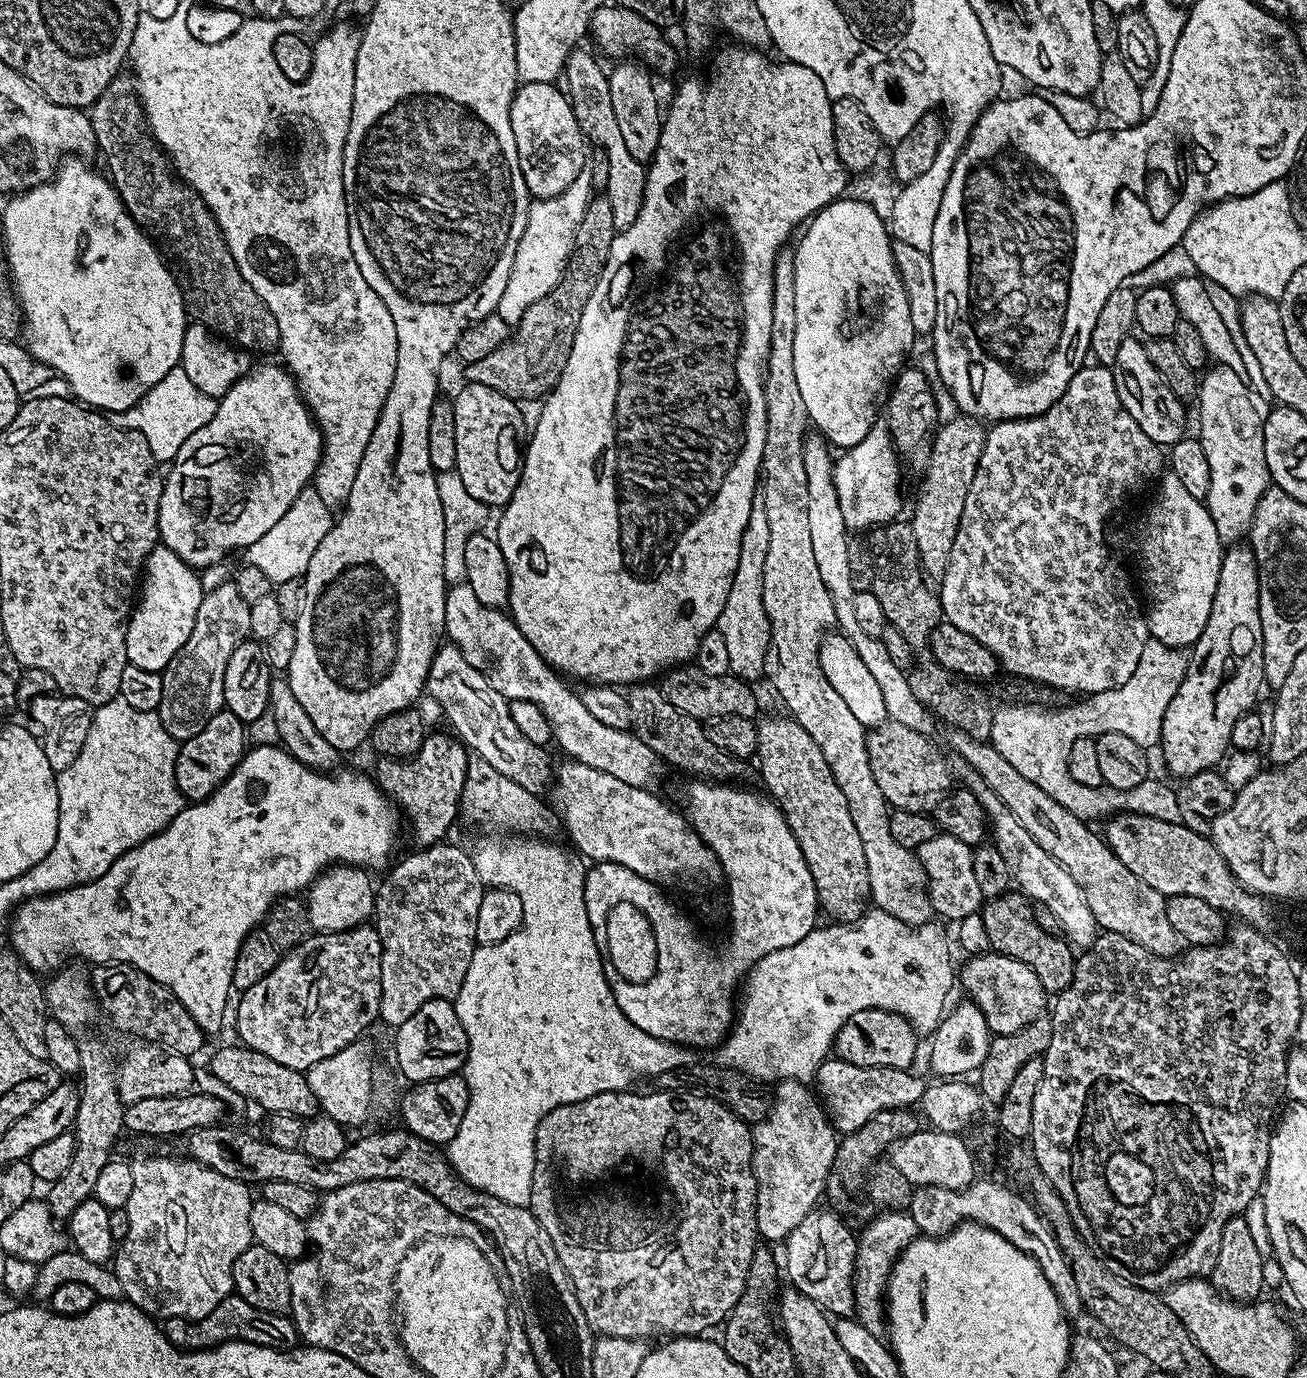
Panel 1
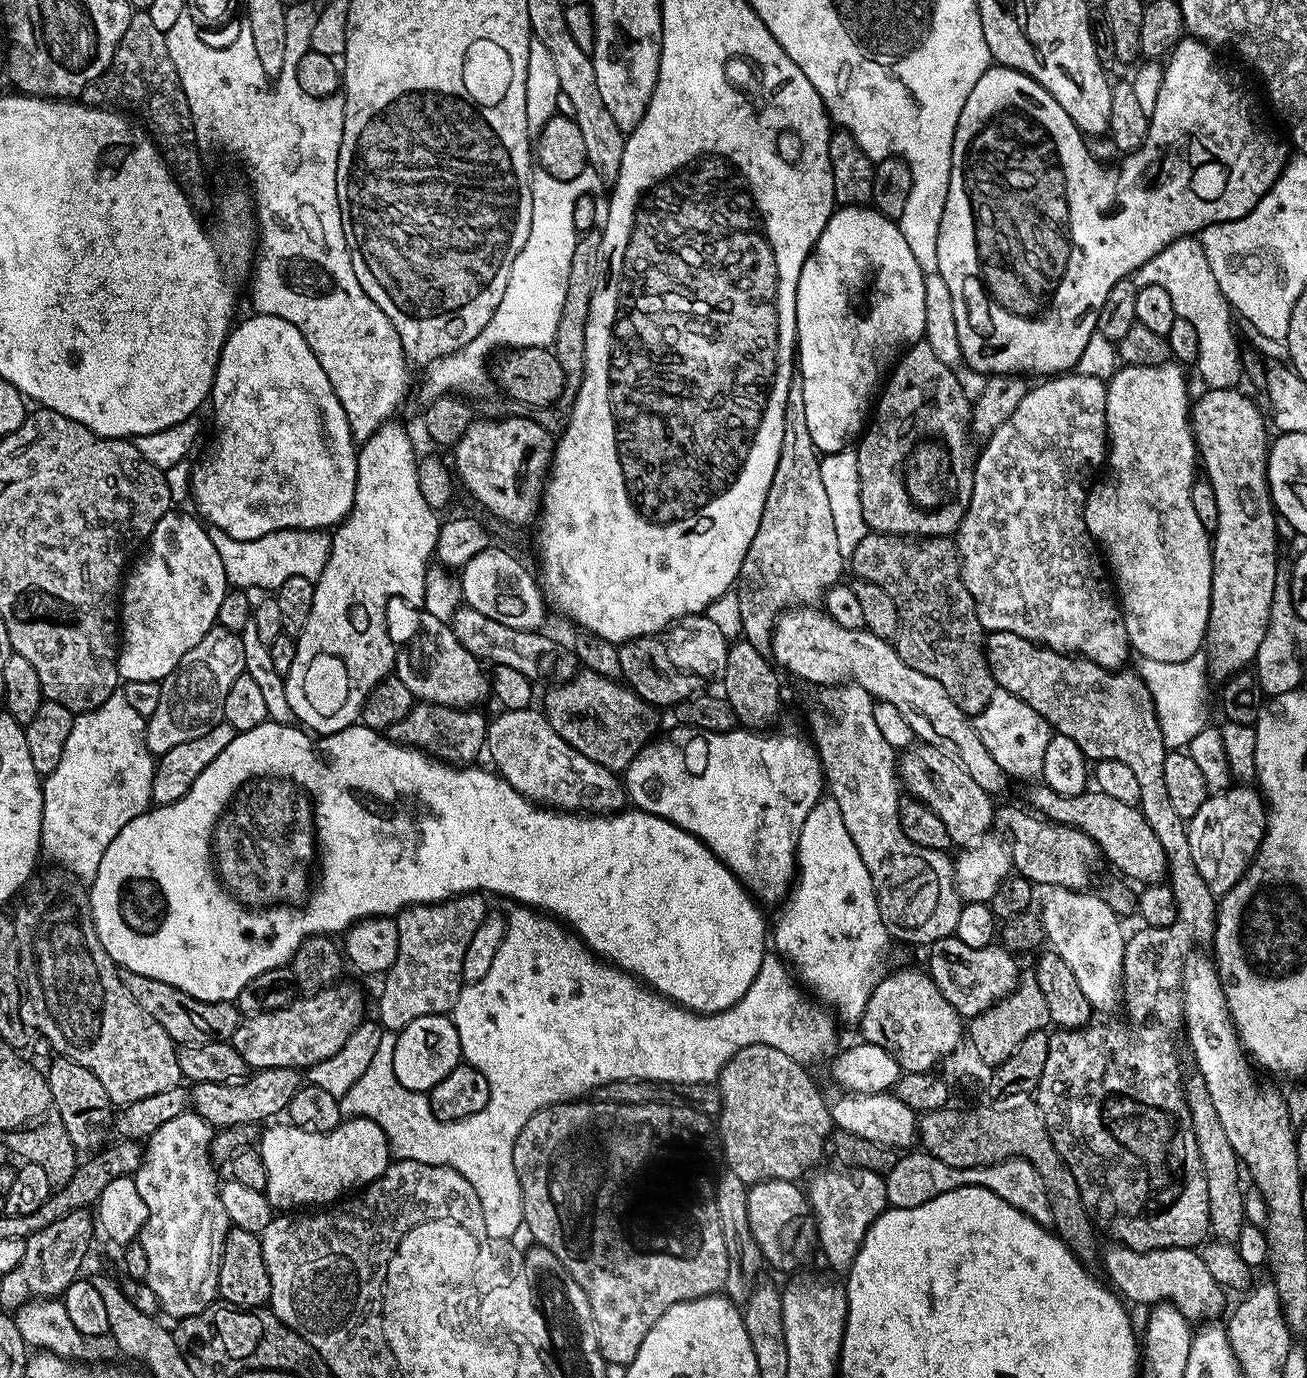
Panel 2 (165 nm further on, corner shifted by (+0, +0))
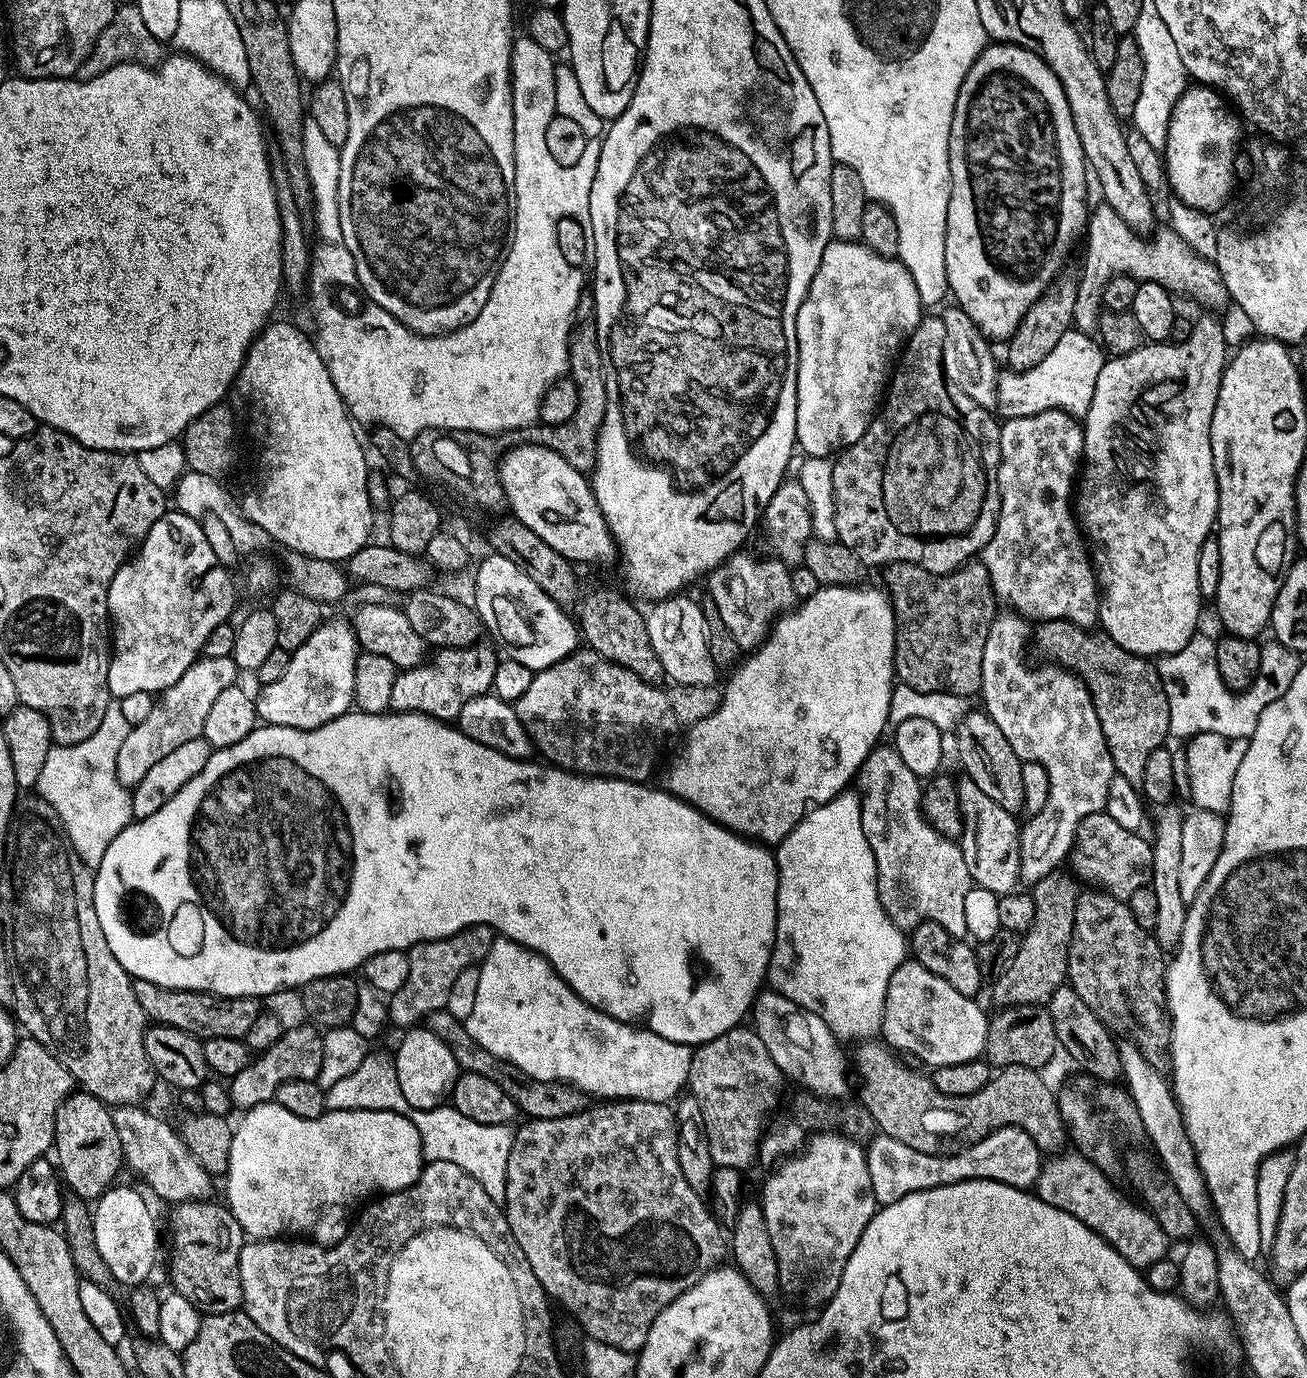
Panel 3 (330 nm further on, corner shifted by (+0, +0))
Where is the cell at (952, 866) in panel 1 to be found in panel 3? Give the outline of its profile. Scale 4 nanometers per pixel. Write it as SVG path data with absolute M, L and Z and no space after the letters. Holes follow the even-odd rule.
M1011 610L1001 611L986 634L978 696L984 699L983 711L996 723L998 730L1006 734L1006 742L1010 742L1013 754L1021 762L1040 764L1048 771L1050 794L1046 798L1046 806L1042 806L1042 810L1029 819L1032 821L1028 825L1025 823L1020 830L1020 878L1025 885L1031 886L1046 878L1046 874L1057 871L1063 865L1060 863L1069 859L1082 818L1104 811L1106 794L1116 775L1116 767L1087 686L1068 669L1051 662L1045 663L1045 668L1028 668L1028 660L1024 657L1027 648L1030 648L1029 621Z

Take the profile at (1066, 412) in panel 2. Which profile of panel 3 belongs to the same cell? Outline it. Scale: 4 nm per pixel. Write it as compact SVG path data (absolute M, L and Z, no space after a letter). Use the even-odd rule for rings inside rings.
M1065 411L1049 412L1030 417L1005 419L1000 425L1000 465L998 490L1000 513L994 538L983 550L982 563L990 574L992 593L1005 609L1032 622L1069 620L1080 628L1097 627L1100 618L1100 594L1090 549L1074 515L1074 485L1078 465L1084 454L1084 429L1081 421Z

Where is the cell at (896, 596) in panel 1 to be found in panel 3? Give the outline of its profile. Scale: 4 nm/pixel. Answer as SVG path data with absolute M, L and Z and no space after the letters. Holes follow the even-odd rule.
M898 562L883 569L886 589L896 615L897 681L919 692L949 692L955 696L975 697L982 682L982 650L986 650L986 634L998 615L998 601L992 593L990 574L982 562L969 562L947 576L922 570L910 562Z

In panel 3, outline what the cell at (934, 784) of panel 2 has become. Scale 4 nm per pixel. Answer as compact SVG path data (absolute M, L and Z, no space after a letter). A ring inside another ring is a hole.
M967 778L958 783L958 798L964 819L964 833L958 841L962 854L966 858L966 870L972 876L977 888L990 890L995 896L1004 896L1007 892L1017 891L1020 878L1020 830L1013 813L1002 810L998 802L986 798L978 786Z

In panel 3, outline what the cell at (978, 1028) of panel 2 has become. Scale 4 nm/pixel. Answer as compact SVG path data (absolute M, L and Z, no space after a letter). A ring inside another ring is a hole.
M1057 870L1031 885L1030 891L1034 898L1034 926L1020 936L1018 954L1014 954L1010 966L995 977L992 1000L996 1006L1047 1005L1054 990L1065 987L1068 979L1068 947L1074 934L1075 904L1081 894L1078 881L1071 871Z

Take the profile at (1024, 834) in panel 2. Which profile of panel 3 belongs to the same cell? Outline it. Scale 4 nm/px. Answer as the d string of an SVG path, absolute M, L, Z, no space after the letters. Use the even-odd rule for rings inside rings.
M1106 811L1082 818L1070 853L1072 875L1077 881L1084 883L1085 880L1085 885L1095 886L1100 891L1127 902L1134 890L1142 890L1152 883L1154 854L1151 843L1142 837L1140 832L1131 832L1114 822L1114 818L1110 818Z

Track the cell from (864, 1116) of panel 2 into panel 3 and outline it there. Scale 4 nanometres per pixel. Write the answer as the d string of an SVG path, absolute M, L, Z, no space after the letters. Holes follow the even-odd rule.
M764 990L753 1001L750 1016L754 1018L753 1031L765 1043L774 1064L785 1077L794 1076L798 1072L802 1082L800 1084L821 1098L837 1100L847 1094L847 1053L844 1054L841 1041L816 1014L806 1011L780 992Z

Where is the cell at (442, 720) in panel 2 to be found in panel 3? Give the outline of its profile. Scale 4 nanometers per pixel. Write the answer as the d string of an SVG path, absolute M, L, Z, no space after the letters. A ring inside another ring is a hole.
M477 642L467 648L442 648L435 653L437 656L433 660L431 657L416 668L403 669L397 675L390 694L391 711L425 712L436 720L455 721L470 698L487 696L492 692L498 655L490 645L484 643Z

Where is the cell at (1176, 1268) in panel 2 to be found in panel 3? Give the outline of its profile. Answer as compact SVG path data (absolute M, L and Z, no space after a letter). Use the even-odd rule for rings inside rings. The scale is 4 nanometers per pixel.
M1076 1150L1068 1151L1049 1155L1043 1161L1034 1187L1036 1195L1042 1198L1042 1202L1050 1202L1050 1206L1058 1206L1058 1210L1066 1210L1066 1214L1074 1214L1078 1222L1090 1226L1090 1230L1094 1230L1106 1243L1114 1246L1114 1250L1118 1250L1118 1254L1122 1254L1122 1258L1126 1258L1126 1262L1130 1262L1135 1268L1147 1270L1154 1262L1165 1259L1169 1255L1169 1238L1162 1230L1162 1226L1154 1222L1148 1209L1137 1203L1135 1199L1126 1200L1120 1193L1115 1192L1111 1182L1104 1177L1107 1176L1105 1171L1097 1167L1087 1156L1080 1155Z

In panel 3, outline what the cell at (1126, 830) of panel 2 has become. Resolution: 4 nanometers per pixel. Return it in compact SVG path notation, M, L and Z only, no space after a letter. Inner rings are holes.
M970 710L960 719L954 729L956 735L956 756L964 767L963 775L991 798L998 802L1002 810L1016 814L1023 809L1024 795L1022 794L1022 770L1024 764L1010 750L1010 742L1006 742L1006 734L998 730L998 726L983 710Z

